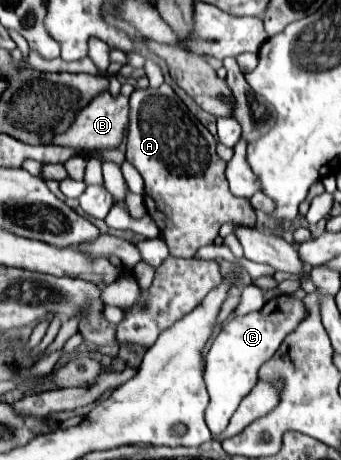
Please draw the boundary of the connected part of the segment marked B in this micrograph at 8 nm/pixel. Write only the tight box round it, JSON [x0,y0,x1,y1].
[54,91,128,155]

